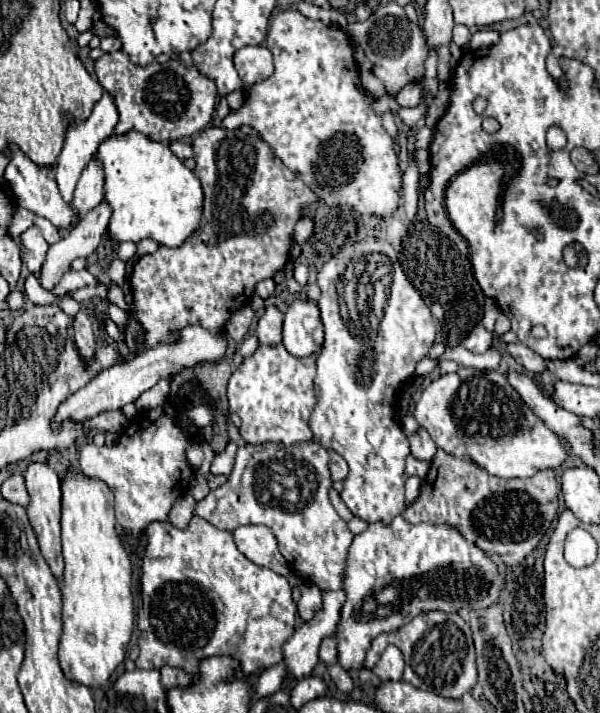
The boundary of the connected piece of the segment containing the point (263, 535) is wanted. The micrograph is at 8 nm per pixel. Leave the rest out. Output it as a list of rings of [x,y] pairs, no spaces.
[[[241,526],[233,532],[237,548],[257,566],[269,568],[281,576],[289,574],[289,566],[277,548],[277,540],[265,526]]]

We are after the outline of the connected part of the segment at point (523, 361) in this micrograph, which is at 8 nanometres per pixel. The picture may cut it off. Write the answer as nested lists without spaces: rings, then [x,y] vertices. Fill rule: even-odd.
[[[509,344],[507,348],[509,348],[511,356],[513,356],[525,370],[535,372],[535,374],[541,374],[541,372],[547,368],[545,358],[537,356],[537,352],[533,352],[531,348],[527,348],[527,346],[523,346],[523,344]]]

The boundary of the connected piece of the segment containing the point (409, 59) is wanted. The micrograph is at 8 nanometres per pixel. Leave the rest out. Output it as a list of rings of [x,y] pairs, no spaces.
[[[397,2],[381,4],[365,22],[351,22],[347,34],[365,50],[365,56],[373,64],[373,74],[385,82],[389,96],[395,98],[403,86],[423,80],[423,64],[429,56],[429,48],[419,26],[409,22],[405,10]]]

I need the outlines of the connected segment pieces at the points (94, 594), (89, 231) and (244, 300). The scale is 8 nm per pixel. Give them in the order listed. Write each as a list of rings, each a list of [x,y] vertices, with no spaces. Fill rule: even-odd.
[[[67,474],[61,482],[63,490],[63,516],[61,516],[61,536],[63,536],[63,558],[65,558],[65,578],[61,584],[63,594],[63,636],[59,642],[59,662],[67,680],[83,684],[87,688],[101,688],[109,682],[115,668],[123,662],[127,644],[133,632],[135,606],[131,596],[131,560],[115,532],[113,514],[113,492],[107,484],[99,480],[85,478],[79,474]]]
[[[103,200],[93,210],[89,210],[79,220],[77,228],[69,230],[63,240],[49,246],[39,274],[39,282],[45,290],[53,290],[57,286],[75,258],[89,258],[97,250],[103,232],[107,232],[111,214],[113,208],[109,208],[109,204]]]
[[[207,128],[193,142],[193,150],[197,162],[195,174],[207,196],[199,230],[195,230],[179,248],[159,246],[157,252],[139,258],[131,272],[133,304],[137,306],[137,320],[145,328],[145,342],[149,348],[171,342],[175,332],[189,324],[199,324],[209,332],[221,332],[231,314],[249,304],[255,284],[271,278],[285,266],[301,208],[317,200],[315,192],[311,192],[259,136],[249,136],[241,130]]]

